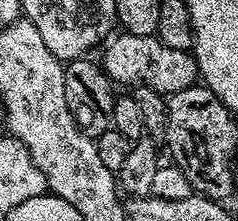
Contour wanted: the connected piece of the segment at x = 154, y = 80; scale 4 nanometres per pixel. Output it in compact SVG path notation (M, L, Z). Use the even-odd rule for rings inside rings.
M127 33L118 35L103 48L105 51L102 66L113 84L129 83L129 88L132 89L149 87L165 97L182 93L182 89L197 86L200 70L196 64L196 57L191 51L170 49L170 45L166 45L155 35L129 35Z

